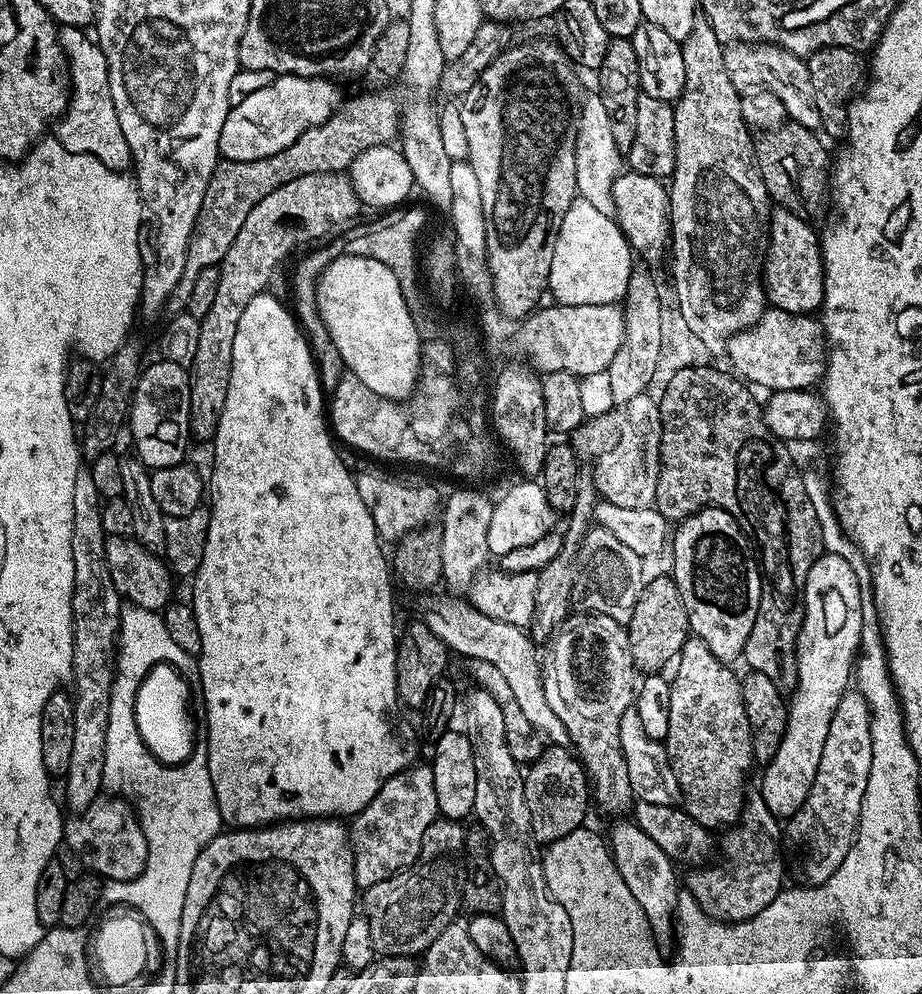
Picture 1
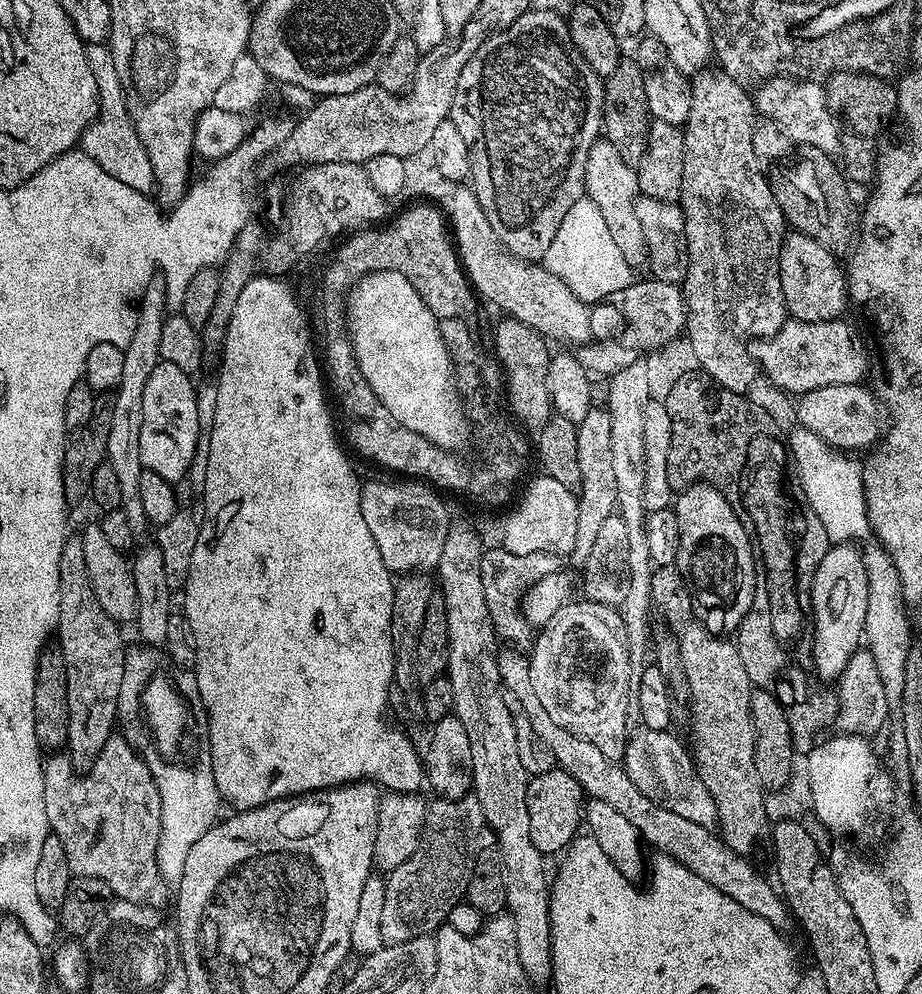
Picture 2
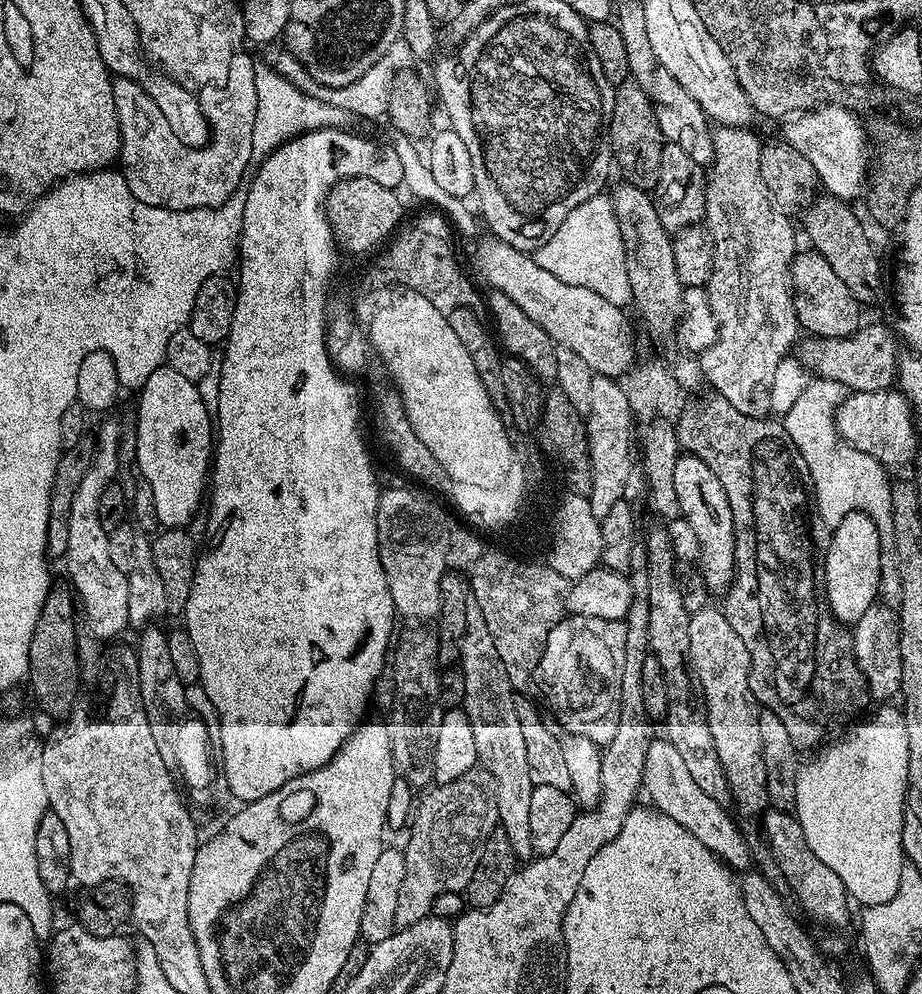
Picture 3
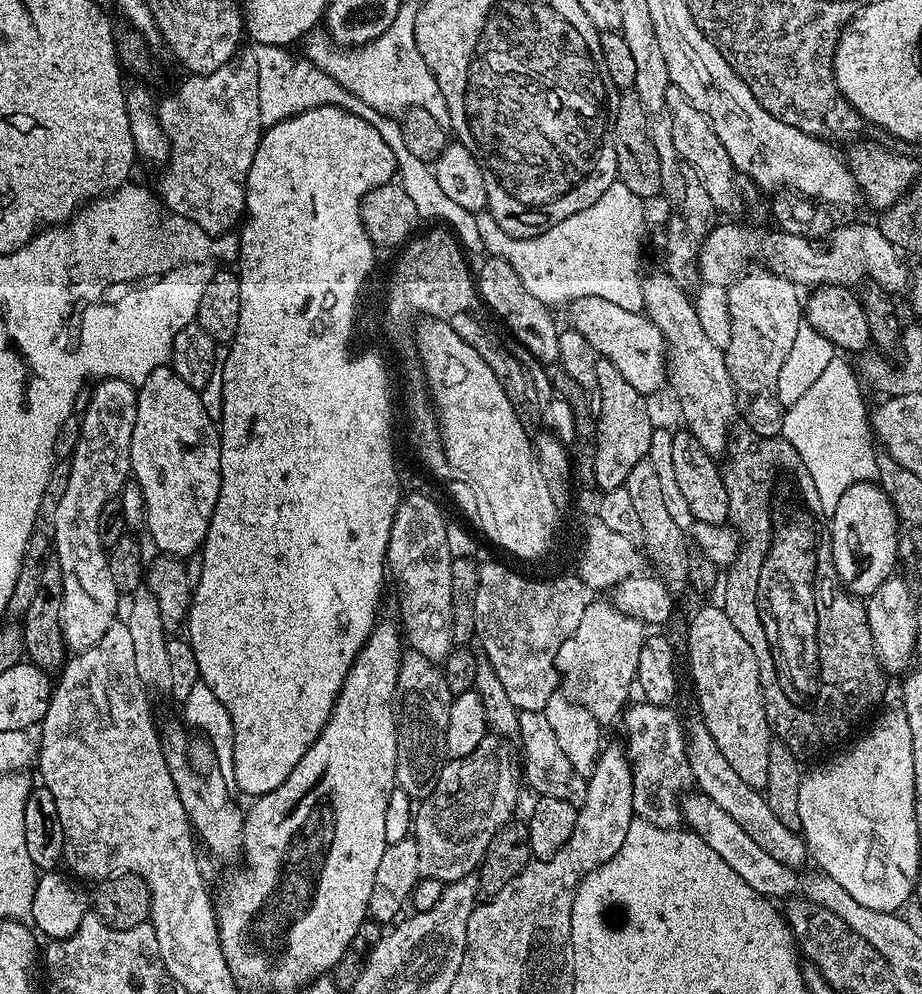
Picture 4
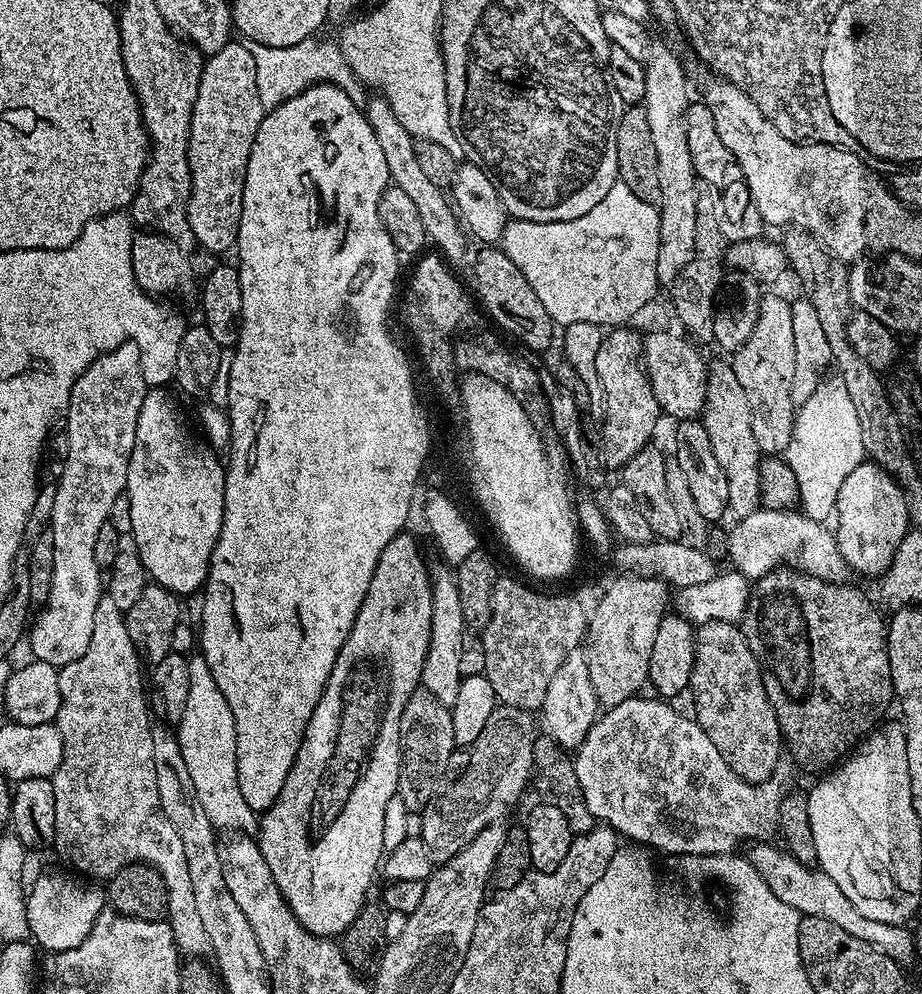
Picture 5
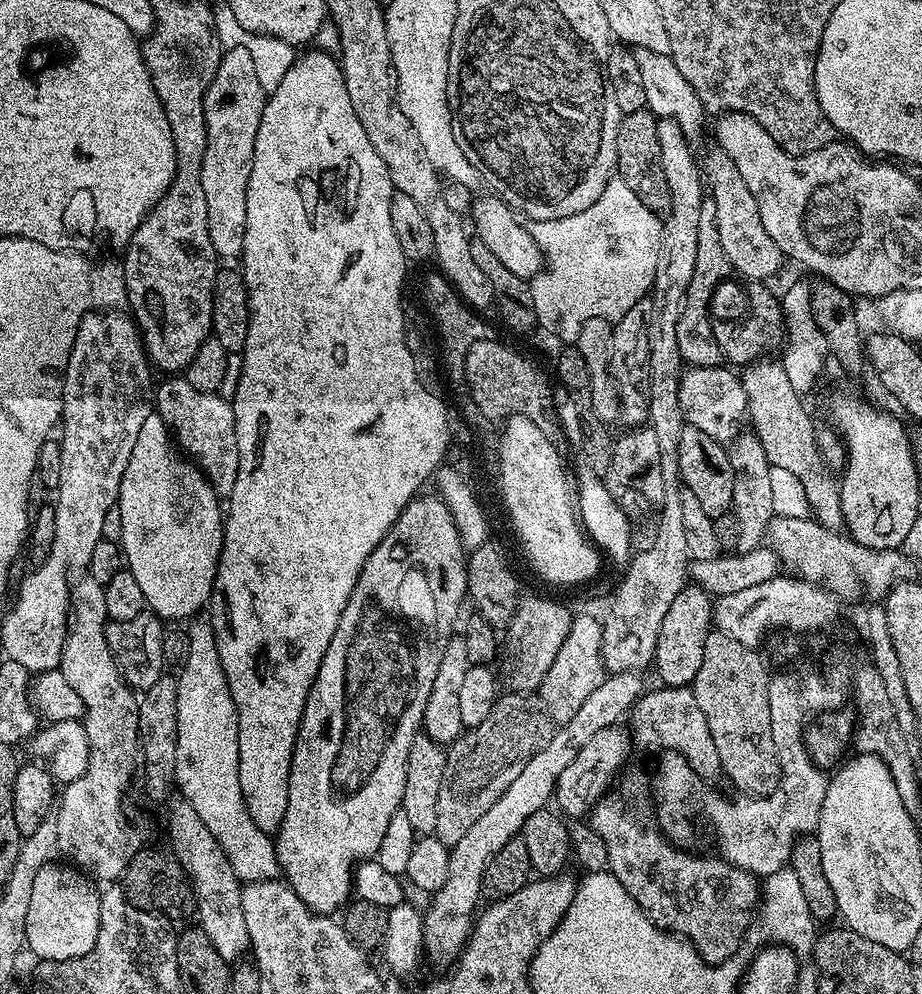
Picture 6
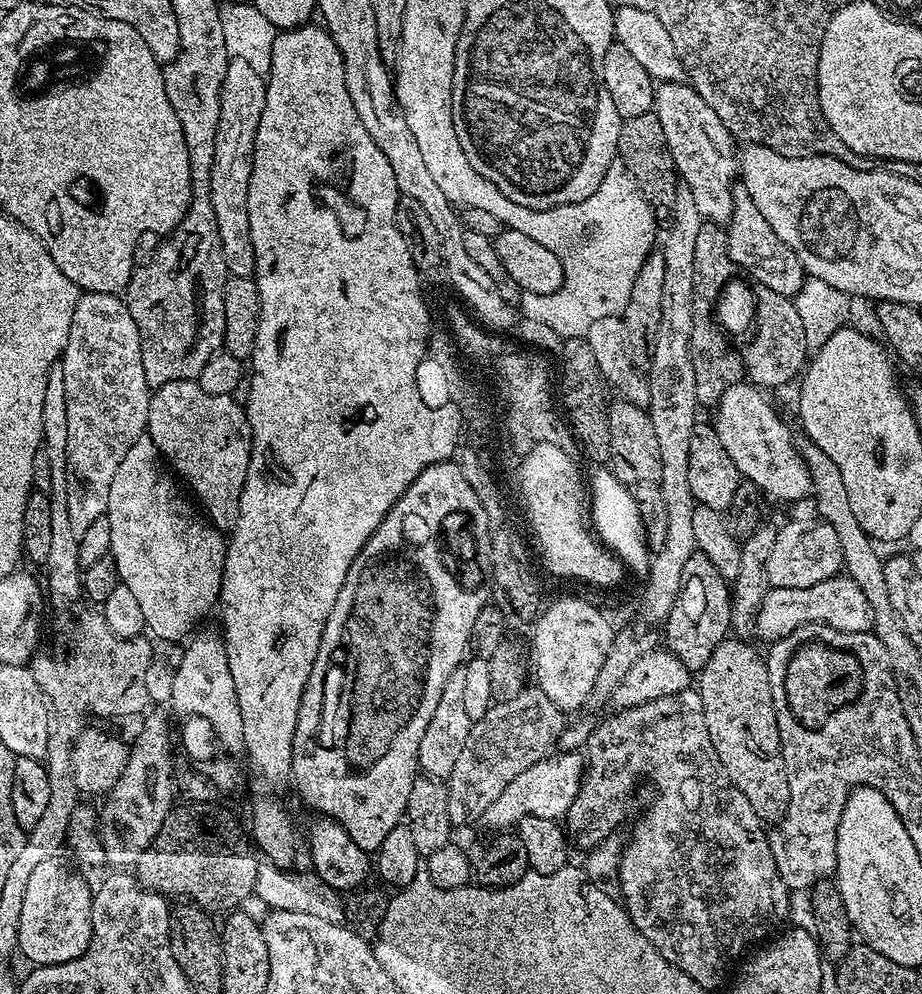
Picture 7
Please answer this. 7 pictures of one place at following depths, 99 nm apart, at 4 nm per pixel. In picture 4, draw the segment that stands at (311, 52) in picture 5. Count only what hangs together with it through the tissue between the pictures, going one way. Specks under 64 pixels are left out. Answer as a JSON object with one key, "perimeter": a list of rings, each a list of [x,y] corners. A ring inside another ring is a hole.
{"perimeter":[[[253,43],[250,50],[254,58],[258,58],[258,114],[261,125],[277,124],[308,108],[317,108],[327,104],[332,104],[336,108],[362,118],[362,122],[370,122],[370,126],[374,126],[374,130],[382,134],[386,146],[394,150],[398,183],[406,190],[406,194],[410,194],[410,198],[414,201],[414,210],[418,210],[420,217],[425,221],[441,220],[444,223],[441,225],[450,229],[465,253],[472,254],[472,252],[483,250],[484,232],[480,229],[479,222],[476,221],[479,220],[477,213],[465,210],[464,207],[454,203],[443,192],[442,186],[438,186],[438,178],[430,165],[422,162],[422,158],[414,158],[414,153],[406,150],[406,141],[402,138],[399,119],[374,110],[374,106],[366,106],[362,98],[350,94],[350,90],[346,90],[334,78],[330,78],[330,74],[322,71],[317,64],[312,63],[303,55],[295,56],[287,47]]]}

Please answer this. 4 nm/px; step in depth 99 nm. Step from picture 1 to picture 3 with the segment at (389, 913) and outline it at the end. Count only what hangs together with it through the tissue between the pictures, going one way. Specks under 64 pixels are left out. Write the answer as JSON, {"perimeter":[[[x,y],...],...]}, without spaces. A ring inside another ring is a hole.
{"perimeter":[[[479,767],[471,768],[469,772],[462,774],[462,778],[454,778],[454,782],[429,787],[421,796],[424,797],[421,800],[419,797],[410,817],[412,833],[408,836],[408,845],[403,845],[402,848],[406,858],[406,875],[402,878],[402,887],[398,889],[396,922],[400,928],[422,922],[422,918],[432,915],[434,898],[438,898],[438,894],[463,893],[467,889],[470,878],[474,878],[474,870],[478,870],[478,862],[482,858],[488,835],[497,831],[500,823],[492,775]]]}

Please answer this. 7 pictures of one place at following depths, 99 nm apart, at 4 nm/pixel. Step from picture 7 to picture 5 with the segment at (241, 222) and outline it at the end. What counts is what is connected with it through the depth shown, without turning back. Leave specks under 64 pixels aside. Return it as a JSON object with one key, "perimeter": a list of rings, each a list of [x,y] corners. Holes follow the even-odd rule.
{"perimeter":[[[230,42],[222,50],[218,50],[213,56],[207,57],[204,61],[204,69],[202,70],[202,78],[198,86],[198,98],[194,102],[194,110],[192,111],[192,133],[190,134],[190,142],[188,143],[188,161],[190,162],[190,170],[192,171],[192,196],[188,200],[188,221],[190,222],[190,230],[194,230],[194,238],[197,245],[201,249],[204,248],[208,252],[224,252],[235,249],[236,239],[238,238],[238,226],[242,222],[242,194],[246,186],[246,166],[250,162],[250,150],[254,146],[254,138],[258,134],[258,126],[262,126],[262,118],[266,109],[262,106],[262,98],[258,98],[258,74],[254,70],[254,58],[252,57],[251,47],[247,43]]]}

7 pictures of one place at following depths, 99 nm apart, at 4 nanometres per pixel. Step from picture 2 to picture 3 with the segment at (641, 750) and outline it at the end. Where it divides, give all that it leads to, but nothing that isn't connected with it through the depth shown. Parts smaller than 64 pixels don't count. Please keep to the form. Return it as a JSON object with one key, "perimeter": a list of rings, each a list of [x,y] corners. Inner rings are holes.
{"perimeter":[[[667,738],[653,739],[646,750],[644,763],[643,791],[648,791],[651,807],[664,816],[674,818],[678,826],[690,830],[706,850],[710,850],[732,870],[748,870],[753,867],[752,849],[749,841],[744,841],[740,828],[728,817],[728,808],[714,802],[710,794],[705,794],[694,782],[684,759],[674,750]]]}

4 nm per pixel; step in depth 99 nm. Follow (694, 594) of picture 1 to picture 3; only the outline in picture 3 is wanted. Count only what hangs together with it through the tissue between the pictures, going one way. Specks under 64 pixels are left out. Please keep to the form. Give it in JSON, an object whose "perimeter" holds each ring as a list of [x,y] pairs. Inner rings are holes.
{"perimeter":[[[682,454],[674,466],[674,491],[678,493],[681,517],[690,522],[690,530],[694,530],[694,535],[698,538],[698,567],[705,586],[712,592],[727,593],[738,576],[738,553],[734,518],[726,490],[722,490],[722,482],[718,482],[714,470],[710,470],[710,466],[702,462],[702,458]]]}

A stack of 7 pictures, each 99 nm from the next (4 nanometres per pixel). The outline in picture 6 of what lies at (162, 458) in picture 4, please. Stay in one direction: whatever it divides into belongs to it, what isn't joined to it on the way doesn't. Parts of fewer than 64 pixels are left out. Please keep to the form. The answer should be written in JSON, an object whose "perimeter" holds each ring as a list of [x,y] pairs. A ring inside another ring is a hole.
{"perimeter":[[[153,414],[142,422],[142,430],[134,441],[134,450],[130,450],[130,462],[126,462],[126,470],[122,474],[115,508],[122,516],[119,545],[126,568],[134,574],[144,595],[145,605],[165,622],[184,622],[195,617],[203,609],[200,607],[214,596],[216,571],[224,541],[225,513],[222,511],[221,497],[212,489],[204,473],[181,453],[160,416]]]}

